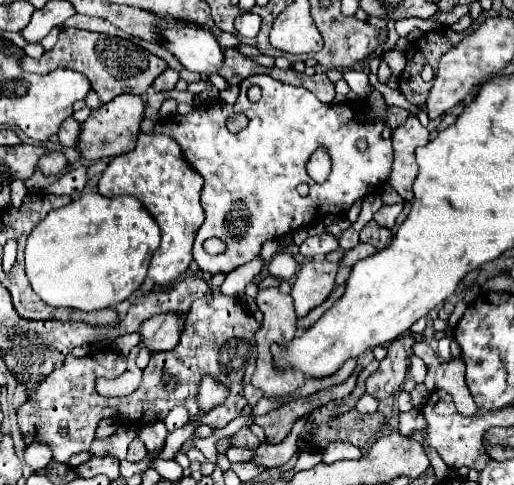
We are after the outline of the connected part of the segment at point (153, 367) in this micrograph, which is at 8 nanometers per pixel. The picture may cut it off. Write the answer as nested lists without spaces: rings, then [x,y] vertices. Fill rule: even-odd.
[[[214,288],[212,300],[198,300],[192,304],[180,344],[172,350],[152,354],[148,366],[144,368],[140,388],[128,396],[118,398],[100,396],[96,392],[96,380],[118,378],[126,370],[124,356],[116,354],[114,350],[94,352],[82,358],[68,354],[64,366],[44,378],[36,394],[24,406],[18,408],[18,426],[22,442],[24,446],[30,446],[32,442],[46,444],[52,450],[56,462],[68,462],[72,454],[88,450],[100,420],[112,418],[120,420],[126,426],[144,426],[150,422],[164,420],[174,406],[184,406],[190,414],[190,422],[198,420],[198,424],[208,424],[210,428],[224,428],[230,420],[240,416],[246,404],[240,382],[246,364],[256,360],[254,332],[258,328],[260,324],[250,312],[244,310],[238,298],[224,296],[218,288]],[[204,374],[220,378],[220,382],[228,386],[230,396],[228,404],[220,404],[216,406],[216,410],[210,410],[202,416],[198,412],[196,390],[200,390],[200,378]]]

